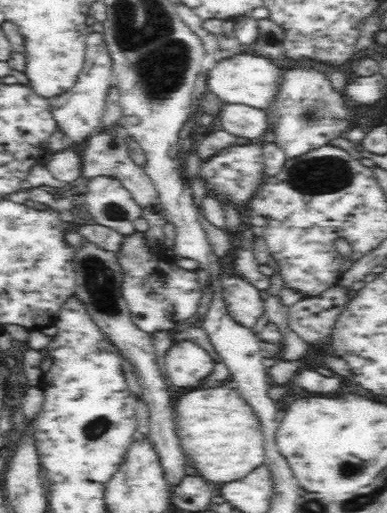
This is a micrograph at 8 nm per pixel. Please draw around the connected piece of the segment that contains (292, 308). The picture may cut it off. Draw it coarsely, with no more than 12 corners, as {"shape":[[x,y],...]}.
{"shape":[[333,286],[288,306],[288,328],[321,344],[349,290]]}

